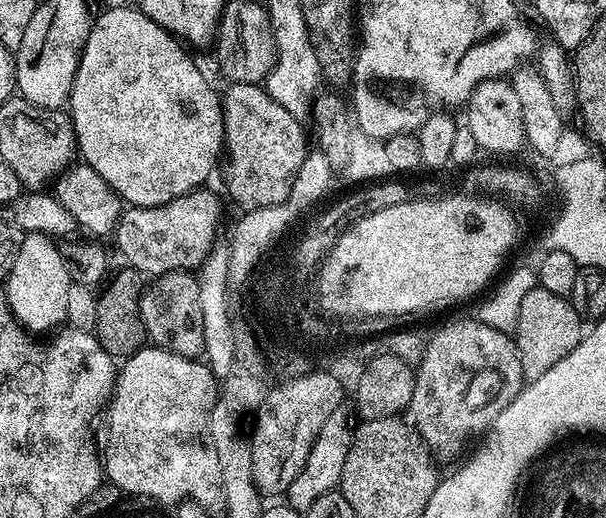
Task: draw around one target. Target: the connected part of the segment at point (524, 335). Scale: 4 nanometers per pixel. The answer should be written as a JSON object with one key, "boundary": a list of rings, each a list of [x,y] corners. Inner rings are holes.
{"boundary":[[[540,287],[527,291],[527,295],[523,295],[523,301],[519,303],[519,319],[515,330],[522,378],[526,382],[530,382],[539,379],[539,375],[543,375],[543,371],[551,371],[551,367],[555,367],[555,363],[559,363],[559,359],[566,357],[581,342],[583,336],[581,325],[583,325],[583,318],[575,311],[570,298],[551,295],[551,291]]]}

